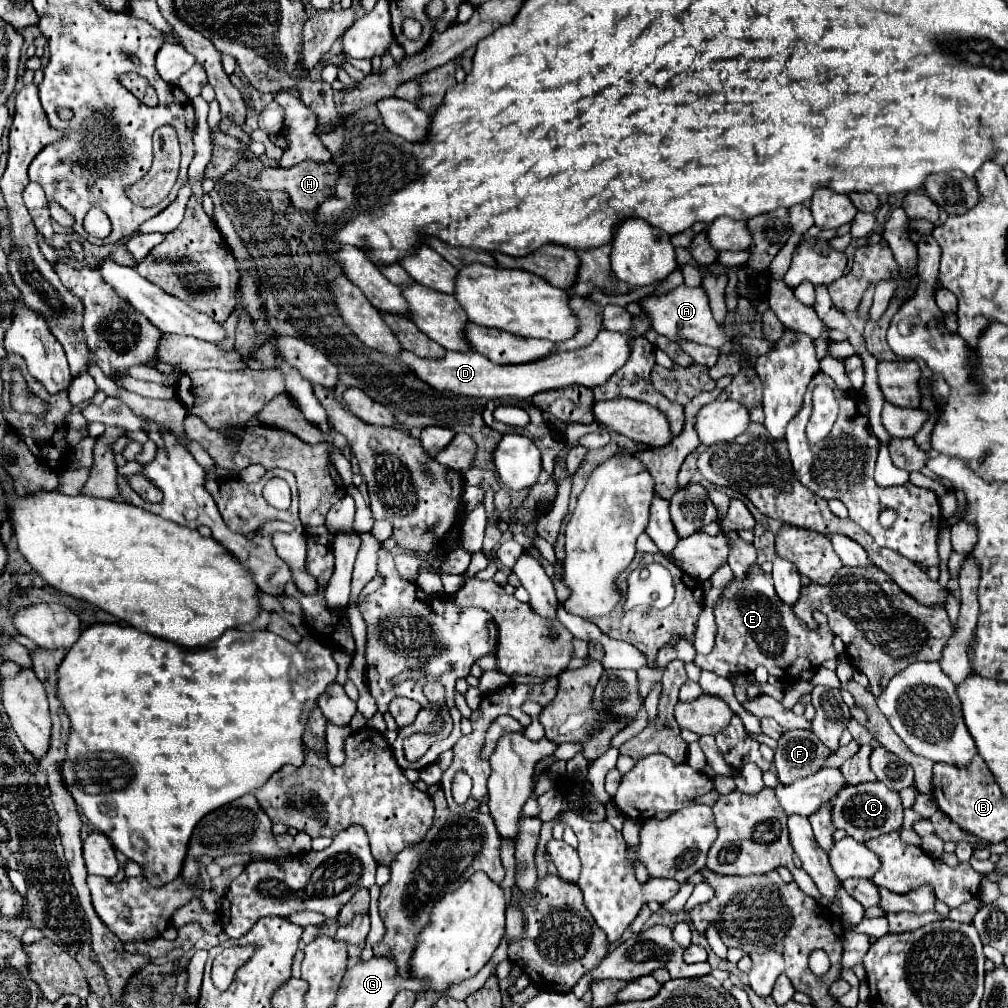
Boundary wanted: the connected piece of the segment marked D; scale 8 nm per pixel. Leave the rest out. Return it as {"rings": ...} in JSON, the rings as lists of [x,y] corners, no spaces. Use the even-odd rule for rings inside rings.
{"rings":[[[644,314],[634,316],[632,334],[602,330],[596,336],[596,340],[586,348],[580,348],[574,352],[550,354],[550,356],[544,356],[540,360],[526,362],[526,364],[500,366],[500,364],[492,364],[490,360],[486,360],[486,356],[480,356],[476,352],[452,352],[452,350],[446,350],[444,358],[438,358],[438,360],[420,358],[408,350],[402,350],[398,358],[402,360],[402,364],[406,364],[414,372],[418,380],[432,386],[438,392],[452,392],[452,394],[476,396],[476,398],[488,398],[488,400],[494,400],[494,398],[528,400],[540,390],[556,390],[570,384],[580,384],[588,388],[594,388],[596,384],[604,384],[604,380],[608,380],[608,376],[612,376],[612,372],[616,372],[616,368],[620,368],[624,360],[628,358],[630,336],[644,336],[648,328],[650,324]]]}

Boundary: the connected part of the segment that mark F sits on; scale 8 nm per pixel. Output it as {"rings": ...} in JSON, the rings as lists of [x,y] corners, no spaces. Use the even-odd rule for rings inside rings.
{"rings":[[[788,730],[780,736],[774,766],[778,780],[790,784],[790,780],[810,776],[818,772],[828,758],[830,750],[810,730]]]}

